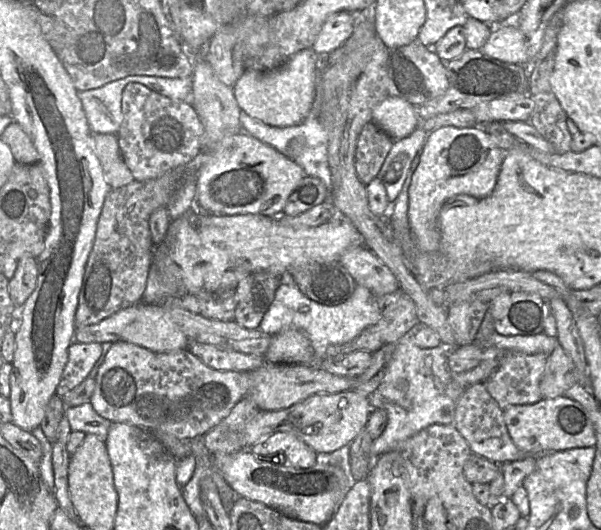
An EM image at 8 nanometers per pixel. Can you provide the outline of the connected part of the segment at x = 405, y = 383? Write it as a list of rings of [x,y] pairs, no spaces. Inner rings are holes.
[[[413,333],[406,334],[395,342],[395,350],[386,373],[379,386],[369,395],[372,408],[384,409],[387,412],[387,424],[382,434],[371,443],[371,457],[392,451],[420,430],[432,425],[453,425],[457,399],[446,394],[447,386],[452,383],[452,374],[447,366],[447,355],[452,347],[441,343],[433,348],[421,348],[413,340]]]

